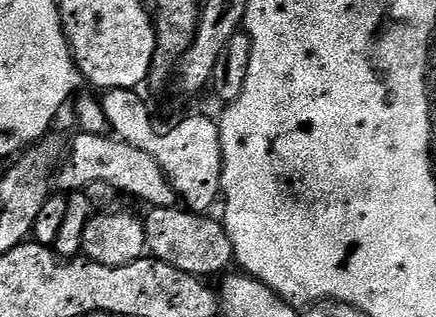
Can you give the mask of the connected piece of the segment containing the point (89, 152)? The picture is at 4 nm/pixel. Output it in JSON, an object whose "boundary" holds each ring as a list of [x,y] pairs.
{"boundary":[[[79,132],[76,137],[63,165],[61,160],[53,172],[53,184],[60,193],[79,192],[82,188],[93,187],[94,184],[108,184],[109,187],[147,204],[148,209],[176,207],[175,189],[168,182],[167,175],[163,173],[158,162],[145,154],[145,150],[137,150],[137,146],[129,146],[124,140],[112,138],[110,135],[98,136]]]}

